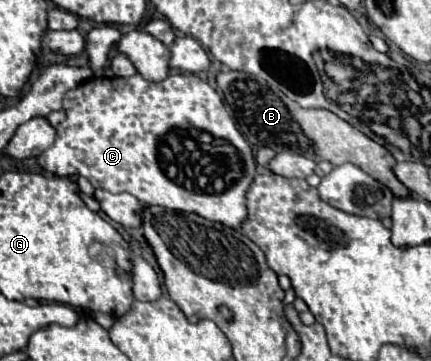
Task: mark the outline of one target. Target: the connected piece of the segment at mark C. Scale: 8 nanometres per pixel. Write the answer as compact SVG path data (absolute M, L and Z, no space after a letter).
M172 73L168 75L164 81L160 83L152 83L146 81L142 75L132 75L132 77L114 77L114 79L106 79L106 77L90 77L90 81L78 85L76 89L72 89L70 93L66 93L64 97L64 111L66 111L66 121L62 121L56 127L56 141L50 149L46 149L40 157L38 163L42 169L54 173L54 175L78 175L78 177L86 177L94 189L106 189L110 193L130 193L134 195L138 201L142 201L144 205L160 205L166 209L174 209L174 211L184 211L184 213L196 213L208 221L218 221L226 227L232 229L240 229L242 223L246 221L248 213L246 213L246 191L252 185L254 177L256 177L256 161L252 161L252 149L248 145L248 141L242 137L242 133L236 129L232 117L228 115L220 95L200 77L192 75L192 73Z

